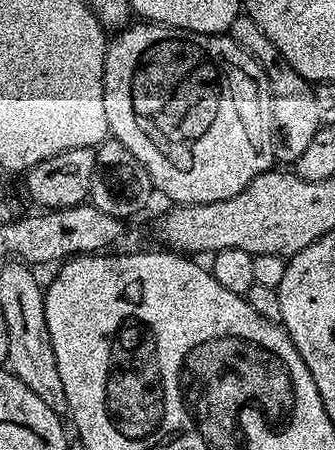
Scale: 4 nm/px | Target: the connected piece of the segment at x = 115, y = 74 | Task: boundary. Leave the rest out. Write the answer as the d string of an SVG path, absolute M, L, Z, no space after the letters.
M143 20L143 21L140 21L140 22L139 22L139 23L138 23L138 24L139 24L139 25L140 25L140 26L134 26L134 24L131 24L131 25L128 25L128 26L127 26L127 27L126 27L126 28L123 28L123 29L120 29L120 30L119 30L119 31L118 31L118 33L116 33L116 34L119 34L119 35L117 35L117 36L116 36L116 38L114 38L114 37L112 37L112 38L111 38L111 39L110 39L110 42L109 42L109 45L108 45L108 47L107 47L107 55L106 55L106 56L104 56L104 57L103 57L103 95L104 95L104 96L105 96L105 120L106 120L106 121L107 121L107 128L108 128L108 131L109 131L109 134L110 134L110 137L112 137L112 138L115 138L115 139L117 139L117 141L119 141L119 142L120 142L120 143L121 143L121 144L125 144L125 148L129 148L129 152L133 152L133 156L137 156L137 160L141 160L141 164L142 164L142 165L143 165L143 167L144 167L144 168L145 168L145 172L149 172L149 176L150 176L150 177L151 177L151 185L152 185L152 187L154 187L154 189L155 189L155 190L156 190L156 191L158 191L158 193L159 193L159 190L160 190L160 192L161 192L161 193L163 193L163 194L164 194L164 196L165 196L165 197L167 197L167 198L168 198L168 200L169 200L169 201L168 201L168 203L171 203L171 204L178 204L178 205L180 205L180 206L192 206L192 205L193 205L193 204L213 204L213 203L214 203L214 202L216 202L216 201L217 201L217 200L229 200L229 199L230 199L230 198L232 198L232 197L233 197L233 196L237 196L237 192L241 192L241 191L242 191L242 190L244 190L244 188L246 188L246 187L247 187L247 185L248 185L248 184L249 184L249 180L253 180L253 179L254 179L254 178L256 178L256 177L257 177L257 176L261 176L261 175L262 175L262 174L263 174L263 173L265 173L265 171L267 171L267 170L270 170L270 169L272 169L272 167L274 167L274 166L275 166L275 165L276 165L276 162L277 162L277 159L276 159L276 157L275 157L275 144L276 144L276 141L277 141L277 135L276 135L276 133L275 133L275 122L274 122L274 121L273 121L273 119L272 119L272 118L271 118L271 85L269 85L269 84L268 84L268 83L267 83L267 77L266 77L266 76L265 76L265 72L264 72L264 71L263 71L263 70L262 70L262 69L261 69L261 68L260 68L260 67L259 67L259 61L258 61L258 60L256 60L256 58L255 58L255 57L253 57L253 55L251 55L251 54L246 54L246 52L244 52L244 50L242 50L242 48L240 48L240 46L239 46L239 45L238 45L238 44L236 44L236 42L234 42L234 40L232 40L232 38L230 38L230 36L228 36L228 35L227 35L227 34L226 34L226 33L221 33L221 34L198 34L198 33L197 33L197 32L193 32L193 31L192 31L192 30L181 30L181 29L179 29L179 27L177 27L177 26L160 26L160 25L159 25L159 23L158 23L158 22L149 22L149 21L146 21L146 20Z

